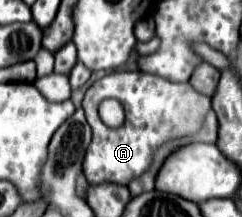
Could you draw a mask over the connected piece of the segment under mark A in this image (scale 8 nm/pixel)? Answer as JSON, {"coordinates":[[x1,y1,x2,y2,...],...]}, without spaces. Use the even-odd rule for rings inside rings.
{"coordinates":[[113,72,107,78,97,80,83,98,83,110,87,116,89,126,93,128,93,140,85,154,83,172,89,184,101,182,115,182,115,184,129,184,129,180,141,176,149,164,155,148,167,142,169,138,189,136,195,134,207,110,211,108,211,98,199,94,189,82,177,84,169,82,155,74,145,72],[105,98,121,100,125,108,125,124,121,128,109,128,101,122,97,108,99,102]]}

